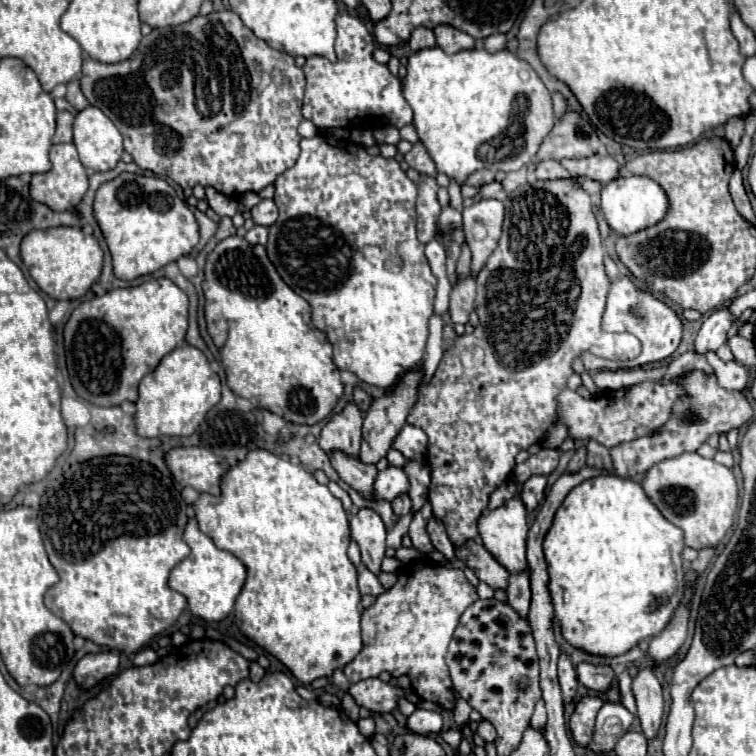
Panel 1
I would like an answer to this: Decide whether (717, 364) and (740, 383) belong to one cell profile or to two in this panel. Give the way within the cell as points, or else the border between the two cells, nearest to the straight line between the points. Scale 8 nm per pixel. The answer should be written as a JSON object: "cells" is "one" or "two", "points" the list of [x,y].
{"cells":"one","points":[[733,383]]}

